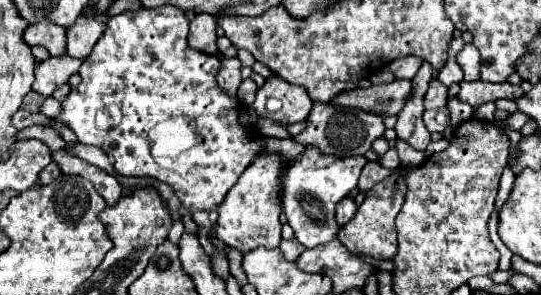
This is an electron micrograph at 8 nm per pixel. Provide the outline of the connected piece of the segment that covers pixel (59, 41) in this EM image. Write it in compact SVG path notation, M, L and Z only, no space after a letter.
M43 19L41 23L35 23L33 27L27 27L27 31L23 33L23 41L29 47L41 45L45 47L51 57L61 57L65 55L65 29L57 27L55 23L49 23L49 19Z

